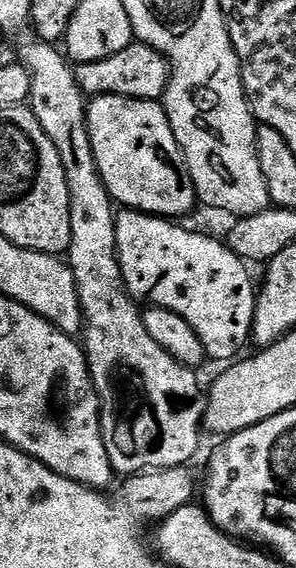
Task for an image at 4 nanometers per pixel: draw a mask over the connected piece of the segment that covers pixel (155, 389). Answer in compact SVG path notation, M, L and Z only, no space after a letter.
M34 41L35 43L27 43L23 48L20 49L19 55L17 55L18 62L23 64L23 67L26 71L28 71L31 75L31 98L29 100L29 106L31 112L33 113L33 117L37 117L37 121L41 121L41 129L45 129L45 137L49 137L49 141L53 141L54 147L57 148L57 153L61 156L61 165L65 165L65 181L69 185L69 201L71 204L69 205L69 225L71 226L71 248L67 250L65 253L66 258L69 260L69 266L71 268L71 272L73 273L73 277L75 278L75 285L77 287L77 297L81 301L81 309L83 310L83 330L81 332L81 346L87 356L87 368L89 369L89 373L91 374L91 383L95 387L95 392L97 393L97 397L99 398L99 428L101 429L101 433L103 434L103 440L105 441L105 449L107 450L107 459L111 463L112 472L118 473L119 471L123 474L123 477L130 477L133 475L138 475L140 473L158 473L160 471L164 471L165 469L169 469L170 467L187 467L190 464L190 459L194 457L195 454L199 451L199 431L201 432L201 424L203 422L203 409L205 406L204 396L201 394L201 387L199 391L199 379L194 370L190 367L186 367L185 365L181 365L174 359L173 357L169 357L169 353L165 353L165 349L161 349L161 345L157 345L157 341L153 341L153 337L149 337L149 333L145 333L145 325L143 324L143 317L138 307L136 300L132 299L130 295L127 293L127 286L123 284L123 274L121 273L121 269L119 268L119 254L117 253L117 241L115 240L115 217L117 214L116 208L113 206L113 200L111 194L107 192L106 185L101 181L101 177L99 176L99 170L97 169L95 158L93 157L93 149L91 142L89 141L89 133L87 129L87 111L85 108L85 96L82 89L79 88L79 83L75 79L75 72L73 70L72 64L69 62L66 54L62 50L58 51L58 46L52 45L50 43L44 43L42 41Z

